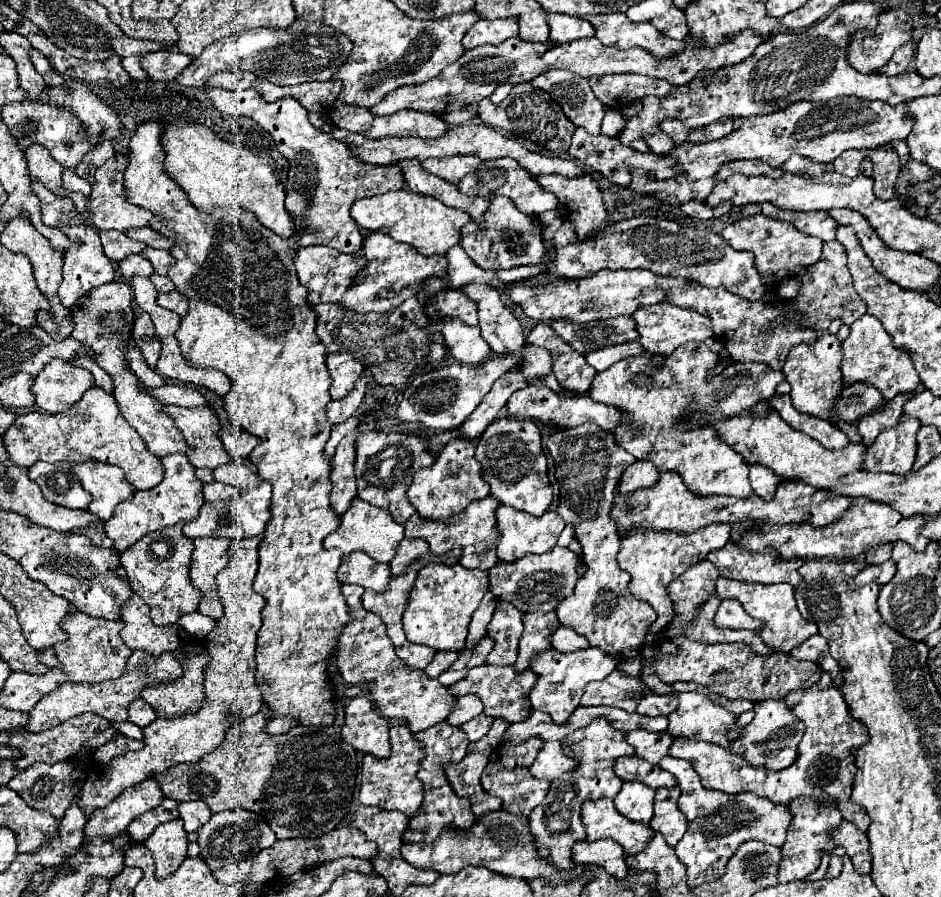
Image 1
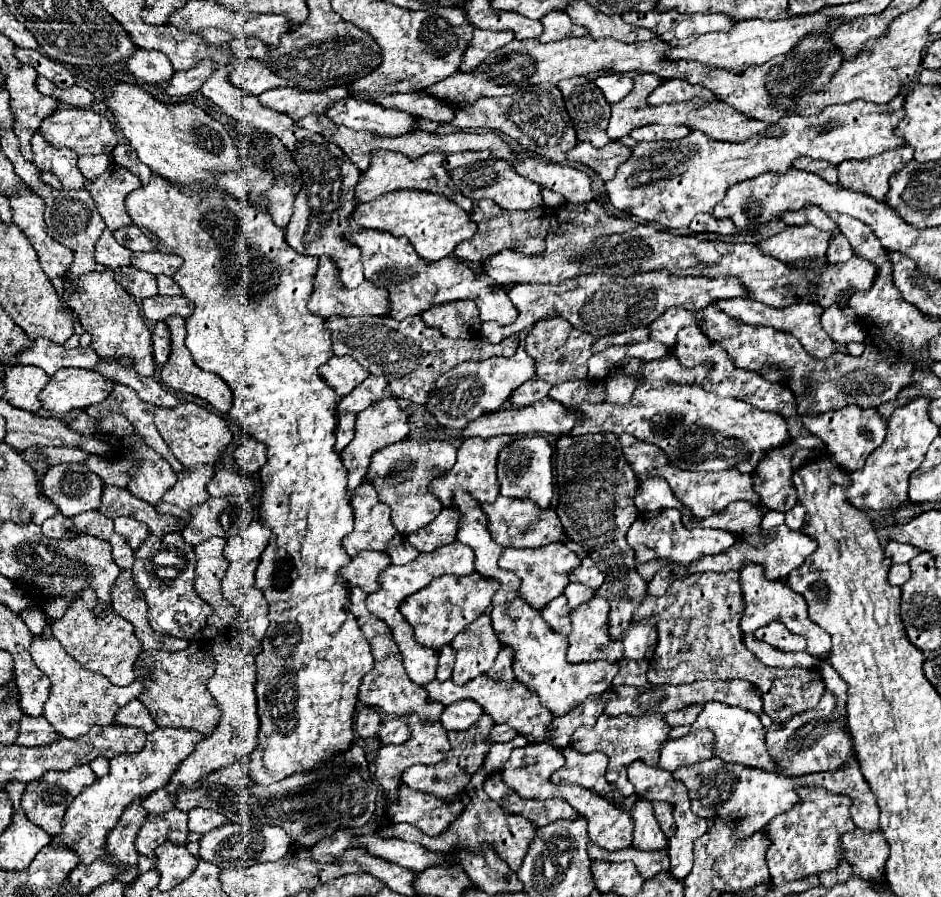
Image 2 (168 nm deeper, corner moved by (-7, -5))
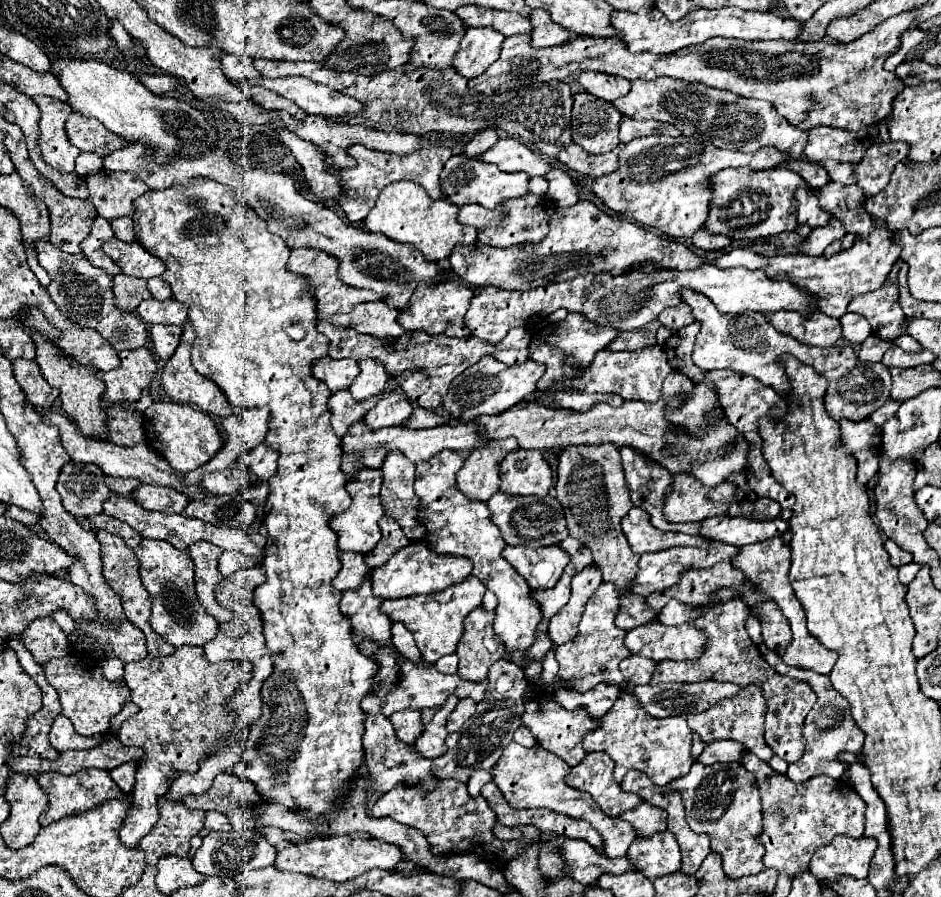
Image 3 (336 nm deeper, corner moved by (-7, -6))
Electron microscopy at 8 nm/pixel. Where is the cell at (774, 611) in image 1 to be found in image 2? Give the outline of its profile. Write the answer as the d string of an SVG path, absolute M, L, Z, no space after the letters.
M749 565L739 571L739 581L741 581L741 593L743 593L743 603L745 603L745 613L741 617L741 631L743 633L753 633L755 629L771 623L771 621L781 621L787 625L789 631L803 635L807 639L807 653L813 657L825 657L825 653L831 649L831 635L825 633L817 623L813 623L807 615L807 603L801 595L791 591L787 583L781 581L769 581L765 579L761 567Z

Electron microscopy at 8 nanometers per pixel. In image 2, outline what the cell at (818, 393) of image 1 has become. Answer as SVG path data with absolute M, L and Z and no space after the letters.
M847 405L843 409L825 411L819 415L805 413L801 415L801 421L813 435L821 437L821 441L825 443L825 449L833 453L833 459L837 459L841 467L847 467L851 471L857 471L863 467L869 453L883 443L887 433L887 425L881 419L881 415L877 415L877 409L863 409L857 405Z

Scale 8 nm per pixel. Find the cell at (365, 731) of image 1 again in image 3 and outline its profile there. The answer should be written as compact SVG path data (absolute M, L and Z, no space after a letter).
M405 710L405 712L395 712L391 718L391 724L395 728L395 734L401 742L413 744L421 734L423 734L423 720L419 710Z

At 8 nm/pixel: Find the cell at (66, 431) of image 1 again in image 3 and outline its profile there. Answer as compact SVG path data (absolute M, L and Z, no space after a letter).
M141 484L135 490L135 500L145 510L157 510L169 514L179 514L189 504L189 498L181 496L181 492L173 492L173 488L157 488L151 484Z

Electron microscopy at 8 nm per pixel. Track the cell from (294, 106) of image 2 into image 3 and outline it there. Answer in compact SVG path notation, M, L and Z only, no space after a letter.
M253 86L251 92L249 92L249 96L251 96L251 100L253 100L255 104L259 104L259 106L263 106L263 108L271 108L271 110L287 110L287 112L289 112L293 118L297 118L297 120L303 120L303 118L307 116L307 114L301 112L301 108L297 108L291 100L285 100L285 98L277 96L275 92L269 92L269 90L261 88L261 86Z

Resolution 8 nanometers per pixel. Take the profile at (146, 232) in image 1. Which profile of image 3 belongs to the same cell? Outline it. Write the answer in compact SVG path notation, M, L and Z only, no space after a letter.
M127 216L115 218L115 220L111 220L111 226L113 226L113 232L119 240L123 240L123 242L133 242L135 240L133 220L131 218L127 218Z

